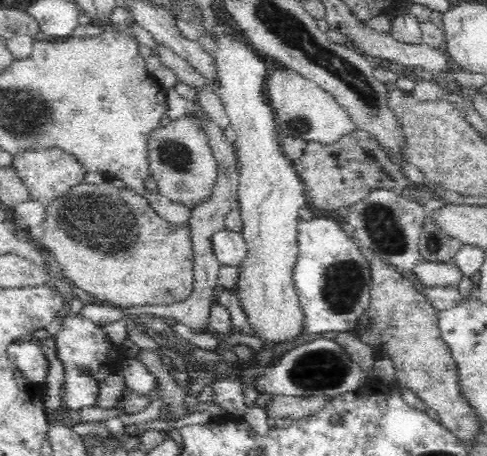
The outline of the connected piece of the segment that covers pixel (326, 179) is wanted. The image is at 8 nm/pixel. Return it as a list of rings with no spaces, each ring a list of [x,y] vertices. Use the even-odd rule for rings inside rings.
[[[356,130],[332,144],[308,141],[302,157],[293,161],[301,182],[305,185],[304,193],[314,207],[318,209],[340,209],[354,205],[360,199],[368,197],[375,189],[400,192],[409,179],[400,171],[400,164],[394,163],[388,153],[378,144],[377,139],[367,131]]]

